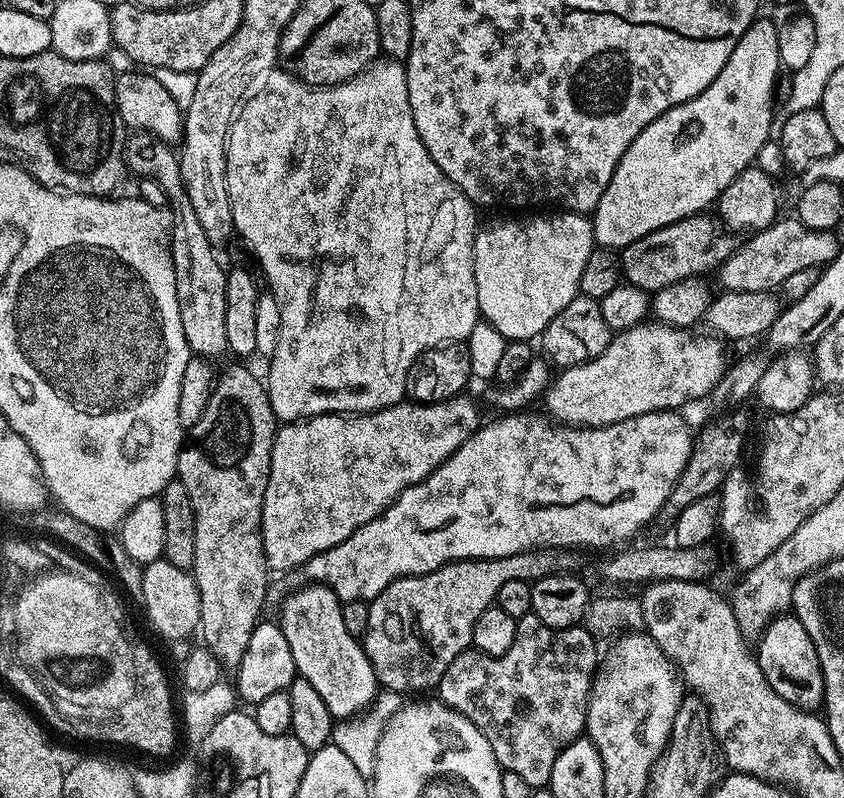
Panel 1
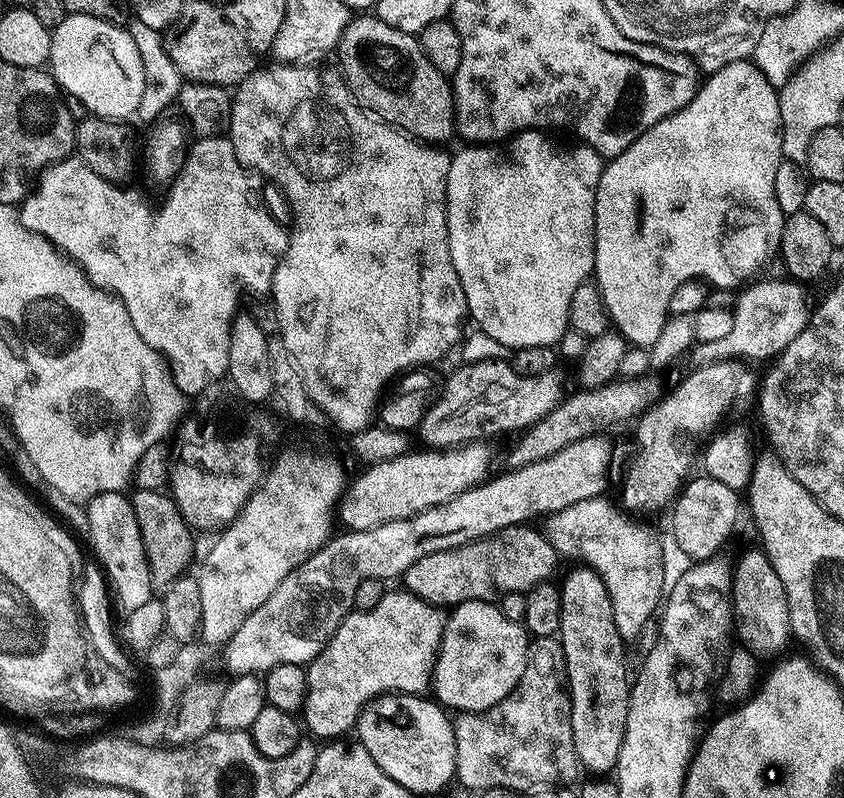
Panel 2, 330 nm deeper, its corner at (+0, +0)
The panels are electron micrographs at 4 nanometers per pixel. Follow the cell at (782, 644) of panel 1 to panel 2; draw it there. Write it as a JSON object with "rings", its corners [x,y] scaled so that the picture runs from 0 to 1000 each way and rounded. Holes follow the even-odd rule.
{"rings":[[[903,689],[886,692],[877,703],[871,703],[867,718],[867,771],[871,796],[877,796],[876,806],[897,823],[923,823],[923,817],[932,810],[934,802],[940,801],[927,724],[922,724],[910,695]]]}

